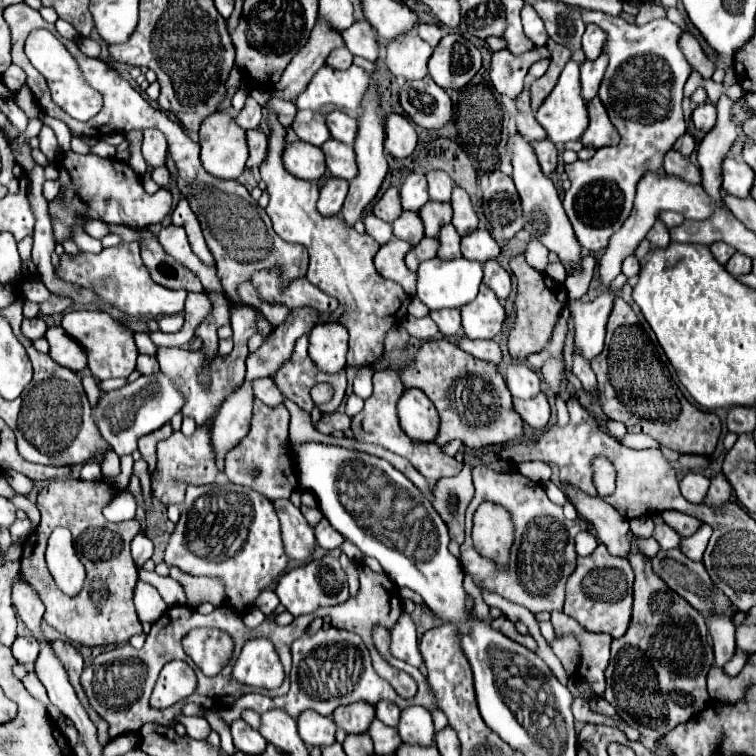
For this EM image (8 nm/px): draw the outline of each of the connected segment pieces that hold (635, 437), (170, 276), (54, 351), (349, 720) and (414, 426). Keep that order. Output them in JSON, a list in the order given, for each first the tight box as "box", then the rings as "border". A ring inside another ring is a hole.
[{"box":[618,434,660,448],"border":[[[626,434],[618,442],[628,448],[658,448],[660,446],[656,440],[652,440],[650,436],[642,436],[642,434]]]},{"box":[142,230,202,292],"border":[[[148,230],[144,232],[142,240],[142,260],[144,266],[150,270],[150,276],[156,284],[170,288],[170,290],[186,290],[186,292],[202,292],[200,280],[182,264],[178,264],[172,256],[166,256],[164,248],[156,240],[156,236]]]},{"box":[46,326,86,372],"border":[[[50,326],[46,332],[46,340],[50,344],[50,358],[64,368],[80,372],[86,368],[86,352],[82,346],[74,342],[60,326]]]},{"box":[332,702,374,734],"border":[[[354,702],[342,708],[336,708],[332,714],[338,728],[346,730],[348,734],[362,734],[368,730],[370,722],[374,720],[374,706],[366,702]]]},{"box":[398,388,438,442],"border":[[[406,388],[398,400],[398,418],[402,430],[414,440],[432,442],[438,430],[438,412],[420,388]]]}]

